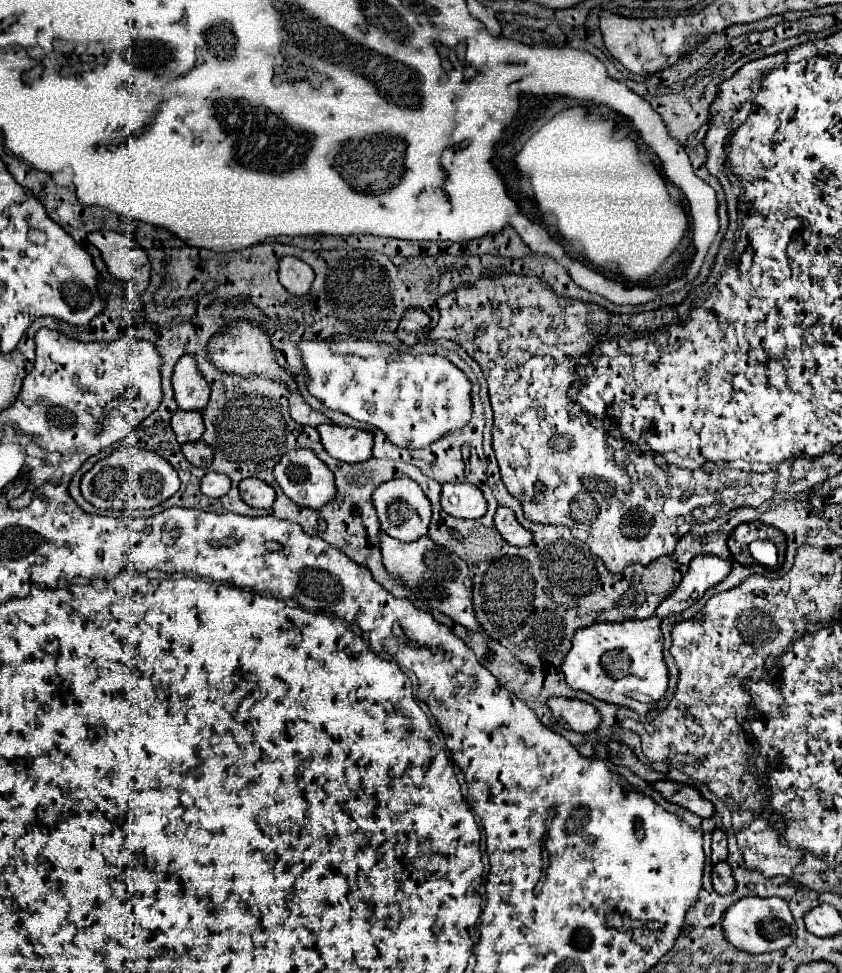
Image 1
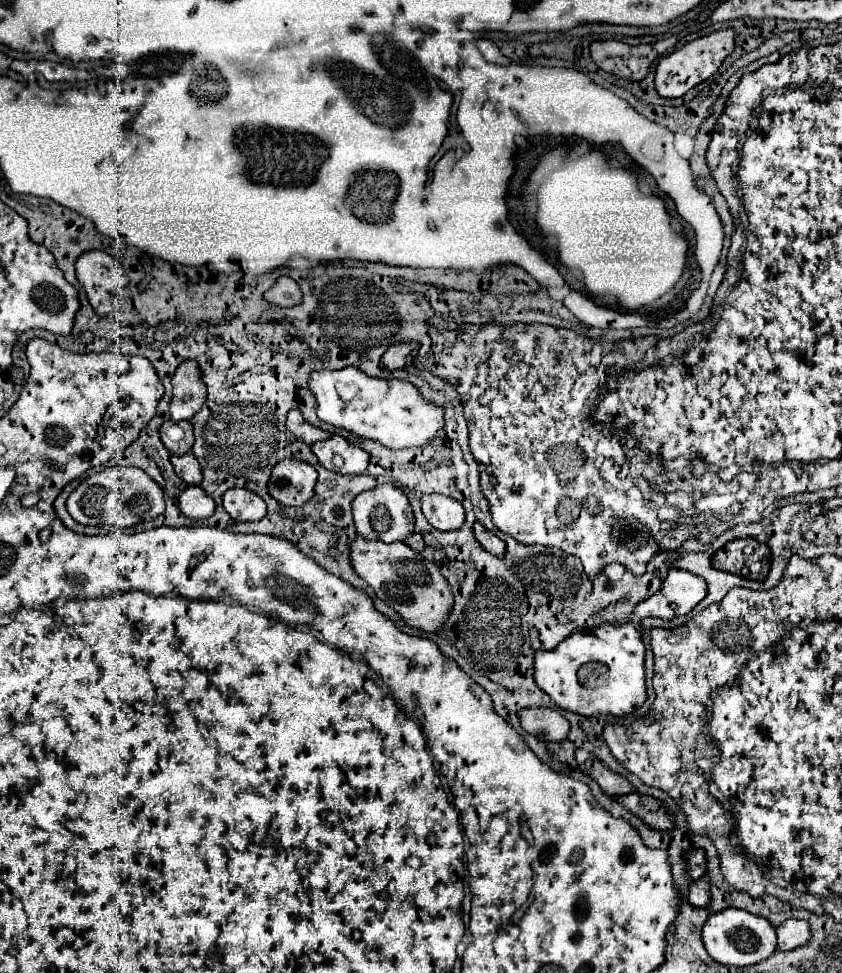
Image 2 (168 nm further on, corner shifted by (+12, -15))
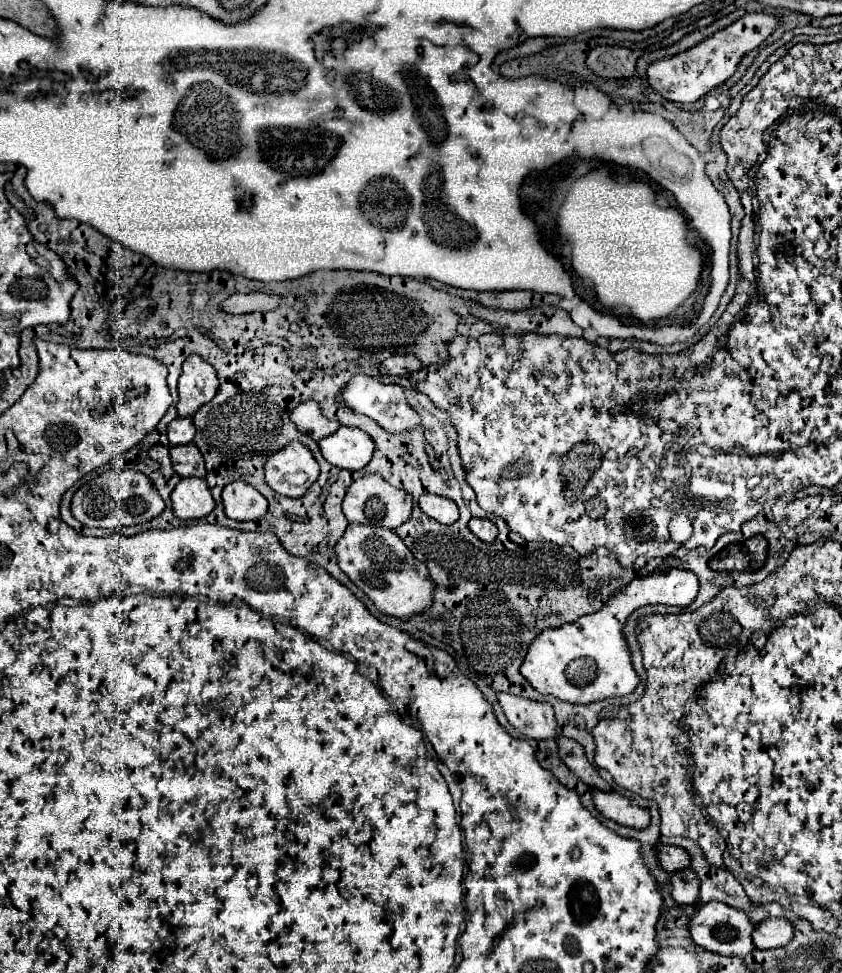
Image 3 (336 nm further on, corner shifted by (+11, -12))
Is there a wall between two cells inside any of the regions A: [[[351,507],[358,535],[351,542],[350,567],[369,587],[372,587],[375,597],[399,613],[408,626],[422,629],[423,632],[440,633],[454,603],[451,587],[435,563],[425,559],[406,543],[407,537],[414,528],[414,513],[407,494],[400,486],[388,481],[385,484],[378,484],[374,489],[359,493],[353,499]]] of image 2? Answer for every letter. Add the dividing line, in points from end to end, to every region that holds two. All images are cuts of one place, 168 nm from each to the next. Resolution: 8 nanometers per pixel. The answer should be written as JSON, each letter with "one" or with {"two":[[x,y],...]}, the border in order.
{"A":{"two":[[358,534],[365,538],[379,538],[385,542],[393,542],[395,540],[405,542]]}}

